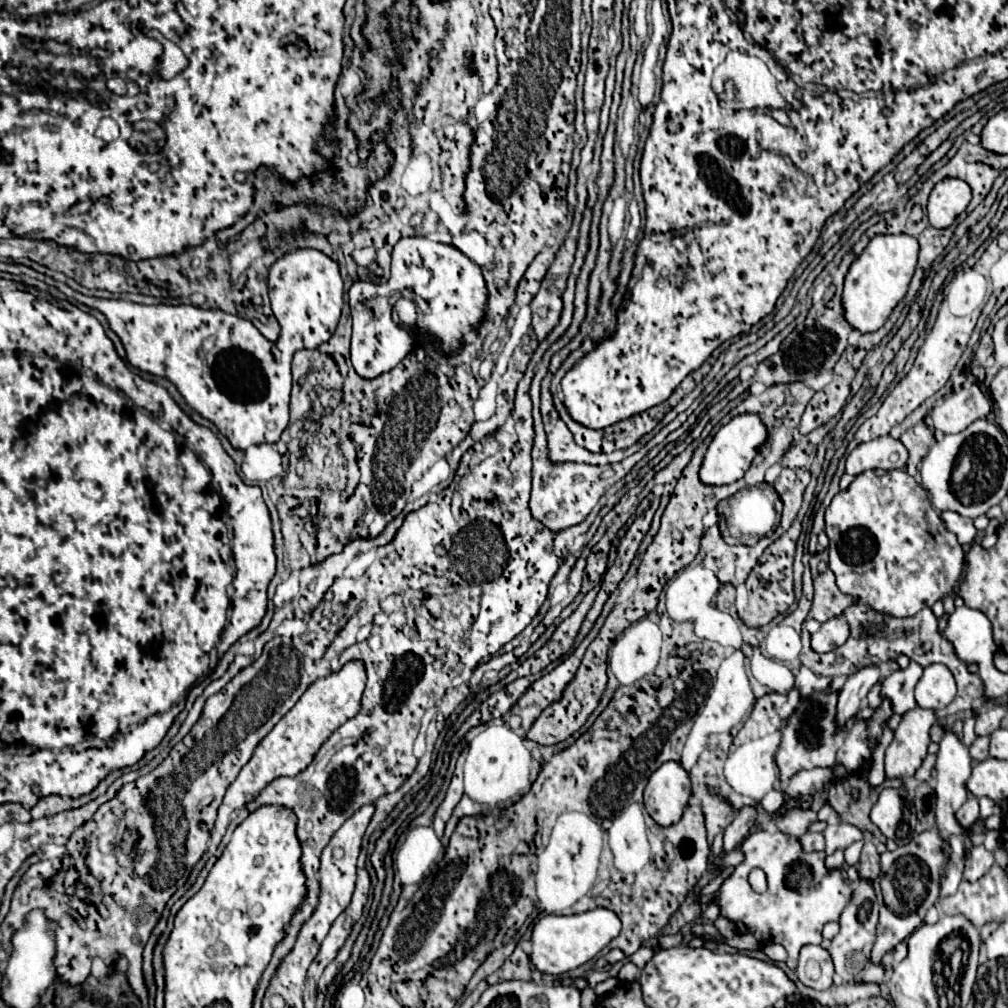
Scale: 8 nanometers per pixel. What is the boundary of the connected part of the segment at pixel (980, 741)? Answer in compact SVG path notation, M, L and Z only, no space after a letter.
M979 736L973 746L971 746L971 758L975 762L981 762L981 760L987 760L989 758L989 736Z

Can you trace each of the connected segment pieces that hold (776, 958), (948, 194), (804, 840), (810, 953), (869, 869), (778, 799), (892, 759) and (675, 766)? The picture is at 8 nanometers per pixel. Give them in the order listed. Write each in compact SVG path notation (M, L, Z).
M767 944L763 946L763 954L773 960L773 962L785 962L787 958L787 950L781 944Z
M945 178L941 180L927 204L929 212L929 224L935 228L947 228L953 224L953 220L967 208L971 202L971 188L965 180L959 178Z
M803 834L799 836L799 842L801 842L801 848L803 852L815 852L815 850L823 850L825 848L825 840L823 840L823 834Z
M805 946L801 948L799 964L797 964L797 978L813 988L813 990L827 990L833 984L833 960L829 952L821 946Z
M865 842L863 850L861 850L859 874L867 880L875 880L879 876L879 852L873 846L873 842Z
M769 790L765 794L765 798L761 800L761 806L763 806L763 810L767 814L773 814L773 812L777 812L783 806L783 802L785 802L785 798L783 798L781 790Z
M913 708L903 714L899 728L895 730L893 742L885 752L887 778L907 782L915 776L927 756L927 746L931 742L929 730L933 724L937 724L933 710Z
M665 762L645 788L645 810L663 828L681 820L691 798L691 780L679 762Z

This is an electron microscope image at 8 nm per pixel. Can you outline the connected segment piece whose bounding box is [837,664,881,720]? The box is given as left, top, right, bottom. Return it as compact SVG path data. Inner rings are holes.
M869 664L863 666L861 670L853 672L845 686L841 688L841 696L839 696L839 704L837 704L837 716L841 716L841 720L849 720L849 716L857 714L857 710L861 706L865 706L865 698L869 694L869 690L881 680L881 670L877 664Z

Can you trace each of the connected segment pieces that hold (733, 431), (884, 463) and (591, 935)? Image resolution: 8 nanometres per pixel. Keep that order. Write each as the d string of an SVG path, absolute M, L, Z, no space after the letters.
M739 414L731 418L729 424L725 424L713 438L713 442L707 448L703 466L701 466L701 480L711 486L721 486L721 484L731 484L743 478L743 474L749 470L753 458L757 456L759 448L767 440L767 428L763 420L757 414Z
M881 436L877 440L859 444L847 456L845 472L851 476L857 476L871 468L895 470L895 468L905 468L905 464L907 464L907 448L891 436Z
M595 908L573 916L553 916L553 914L543 916L533 928L531 962L537 970L551 976L569 974L571 970L593 960L613 938L619 936L619 932L621 932L621 922L617 914L607 908Z

